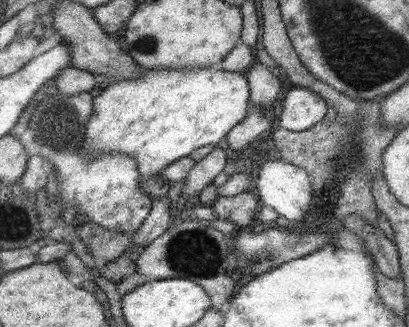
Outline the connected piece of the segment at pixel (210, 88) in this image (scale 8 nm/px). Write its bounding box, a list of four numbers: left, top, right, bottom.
[81,67,250,180]

